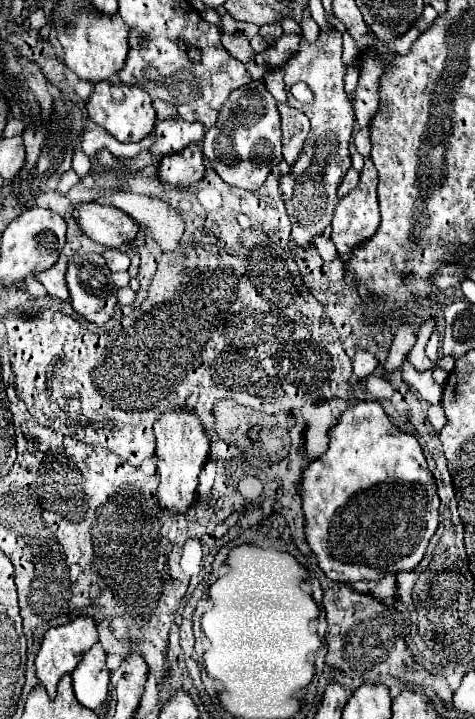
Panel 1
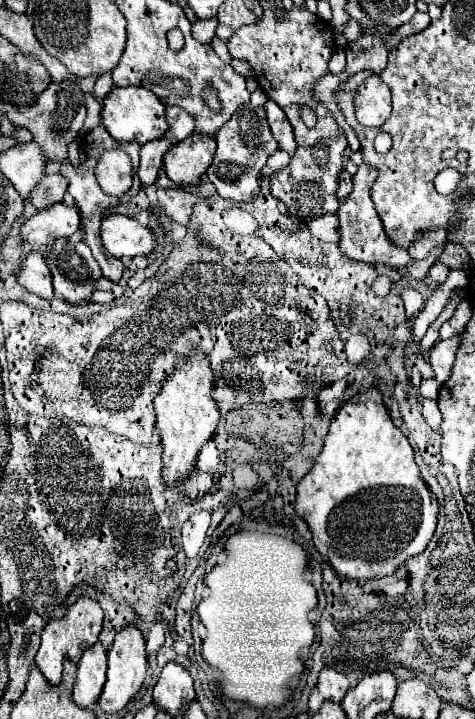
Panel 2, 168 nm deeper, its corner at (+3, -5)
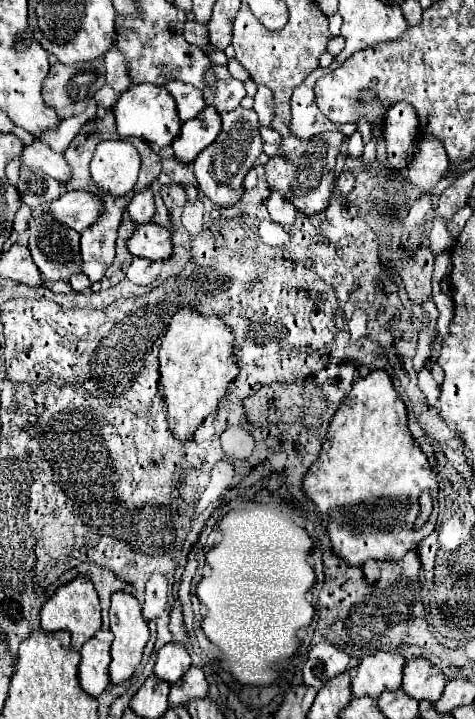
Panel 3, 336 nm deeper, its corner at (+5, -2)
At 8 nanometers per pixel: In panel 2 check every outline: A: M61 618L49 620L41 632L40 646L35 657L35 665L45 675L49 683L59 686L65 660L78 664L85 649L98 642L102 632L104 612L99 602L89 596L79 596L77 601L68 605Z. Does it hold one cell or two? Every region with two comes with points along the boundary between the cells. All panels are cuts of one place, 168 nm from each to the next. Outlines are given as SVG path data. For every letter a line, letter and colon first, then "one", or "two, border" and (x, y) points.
A: one

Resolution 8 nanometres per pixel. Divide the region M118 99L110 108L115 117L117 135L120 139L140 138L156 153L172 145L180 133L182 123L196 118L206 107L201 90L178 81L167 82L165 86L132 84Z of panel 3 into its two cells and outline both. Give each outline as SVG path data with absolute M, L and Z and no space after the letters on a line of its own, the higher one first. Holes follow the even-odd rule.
M170 81L165 83L166 90L176 104L176 111L181 123L197 117L206 104L202 91L184 82Z
M151 83L132 84L118 99L110 109L114 114L116 132L120 139L140 138L156 153L176 141L182 123L176 104L164 86Z

